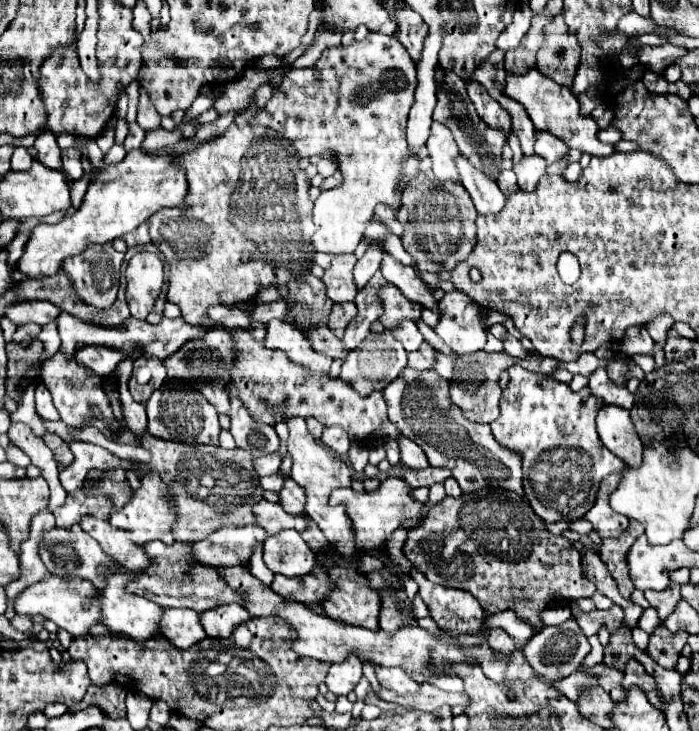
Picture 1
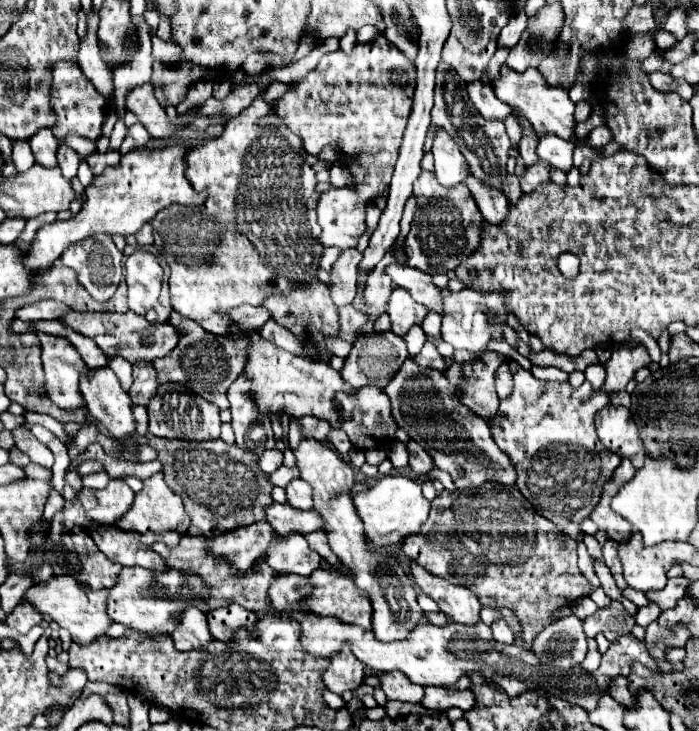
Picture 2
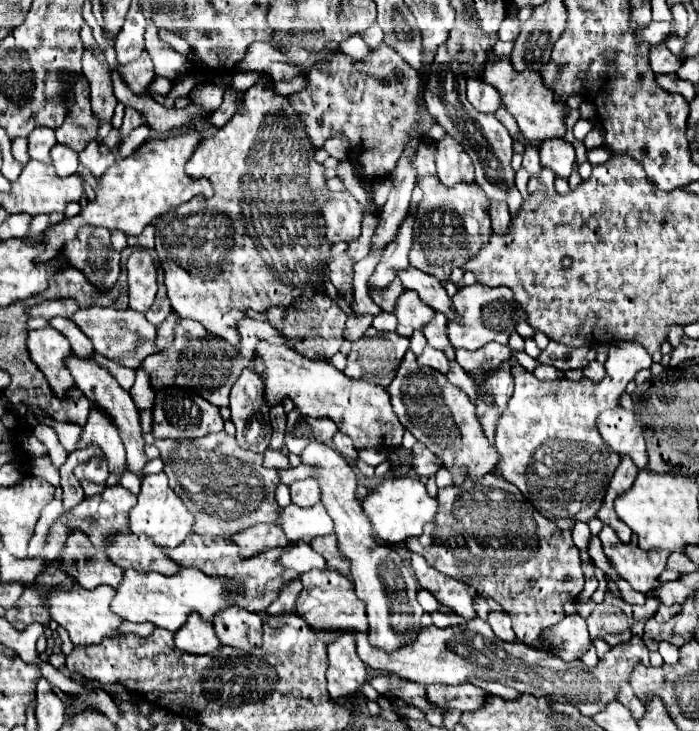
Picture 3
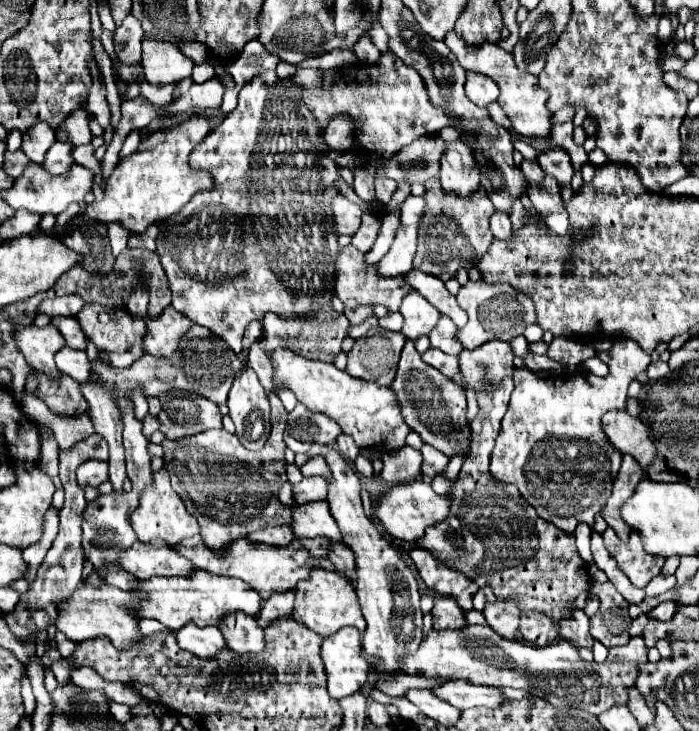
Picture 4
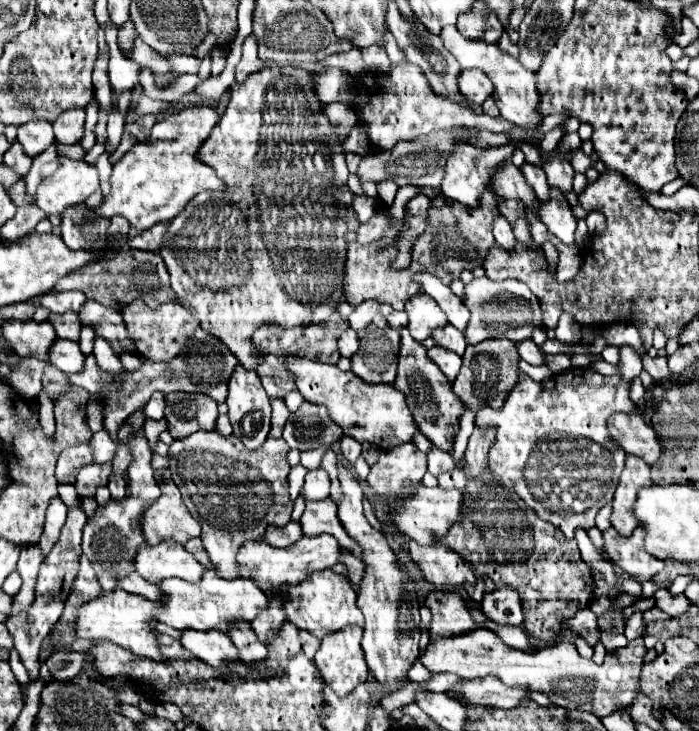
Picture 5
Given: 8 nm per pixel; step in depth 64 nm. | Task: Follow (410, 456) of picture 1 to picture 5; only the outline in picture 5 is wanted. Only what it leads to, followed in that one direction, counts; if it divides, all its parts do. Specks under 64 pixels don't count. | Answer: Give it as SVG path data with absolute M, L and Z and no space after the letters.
M438 448L430 450L430 454L428 454L428 472L434 474L434 476L438 476L442 472L448 472L448 468L454 470L452 454L444 452L444 450L438 450Z

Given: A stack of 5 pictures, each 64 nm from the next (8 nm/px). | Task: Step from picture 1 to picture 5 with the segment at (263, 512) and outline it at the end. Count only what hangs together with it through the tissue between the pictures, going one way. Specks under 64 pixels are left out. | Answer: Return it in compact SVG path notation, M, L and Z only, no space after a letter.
M320 500L320 502L306 502L306 510L300 518L300 524L304 524L304 534L306 536L318 536L318 534L332 534L340 546L348 548L356 558L362 558L362 550L358 546L356 540L352 540L348 536L348 532L344 530L340 518L338 518L338 510L336 510L336 502L334 500Z

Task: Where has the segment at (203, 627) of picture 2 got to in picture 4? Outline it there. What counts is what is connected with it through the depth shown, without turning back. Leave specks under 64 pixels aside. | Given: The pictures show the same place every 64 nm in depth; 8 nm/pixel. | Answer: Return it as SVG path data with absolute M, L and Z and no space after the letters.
M186 624L176 632L178 646L198 658L214 658L220 650L228 648L222 632L218 628L196 628L194 624Z

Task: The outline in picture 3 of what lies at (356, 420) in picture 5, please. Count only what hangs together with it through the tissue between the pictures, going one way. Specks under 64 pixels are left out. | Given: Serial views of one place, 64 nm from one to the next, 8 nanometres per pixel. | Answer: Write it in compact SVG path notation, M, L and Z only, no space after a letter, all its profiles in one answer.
M260 342L256 346L256 354L264 358L268 370L268 378L264 382L268 406L280 404L286 396L290 396L294 400L294 406L304 416L314 416L314 418L324 416L334 420L340 432L348 434L354 440L356 450L362 448L382 450L384 446L394 450L402 446L402 436L406 428L392 412L390 394L382 386L366 380L352 380L344 372L334 368L330 362L304 358L302 354L298 354L288 346L272 346Z

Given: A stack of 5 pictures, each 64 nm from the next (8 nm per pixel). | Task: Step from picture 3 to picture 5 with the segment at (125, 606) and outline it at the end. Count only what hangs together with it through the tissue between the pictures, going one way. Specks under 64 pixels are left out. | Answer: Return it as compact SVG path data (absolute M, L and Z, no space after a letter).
M208 570L204 574L204 580L200 580L200 584L188 584L184 580L172 578L160 584L160 590L166 594L166 602L162 610L156 612L156 620L176 630L200 630L200 632L218 630L222 634L230 634L232 622L238 620L252 622L256 614L266 612L270 604L268 596L254 584L254 580L246 580L246 578L224 580L216 576L214 570Z

